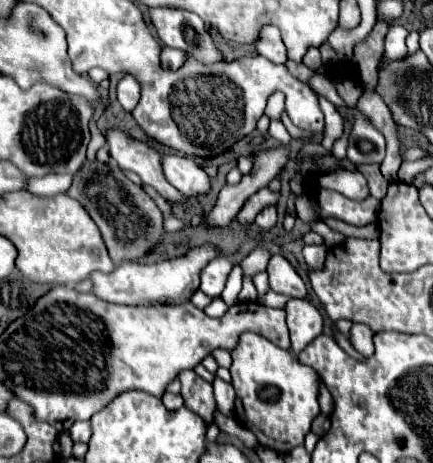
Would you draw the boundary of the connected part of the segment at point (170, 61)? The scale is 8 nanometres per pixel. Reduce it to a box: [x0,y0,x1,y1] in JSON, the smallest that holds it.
[161,47,185,71]

